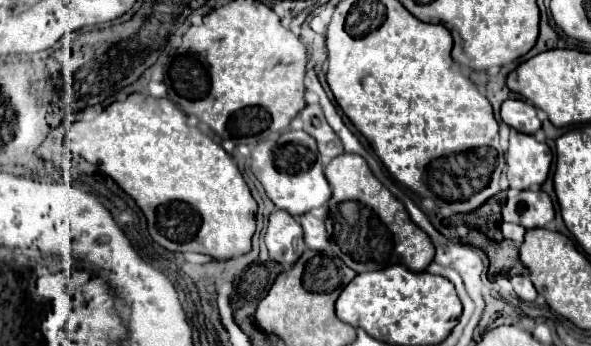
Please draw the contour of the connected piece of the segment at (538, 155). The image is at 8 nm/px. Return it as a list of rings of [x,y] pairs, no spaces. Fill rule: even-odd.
[[[511,129],[507,155],[507,179],[513,189],[529,189],[547,179],[553,161],[547,143],[539,143],[533,135]]]

